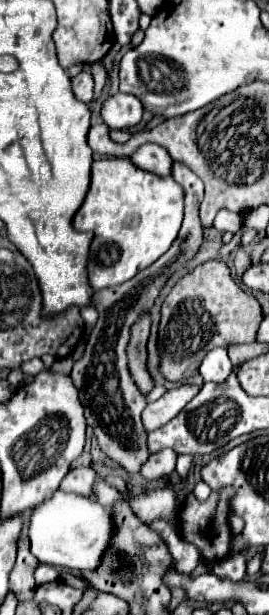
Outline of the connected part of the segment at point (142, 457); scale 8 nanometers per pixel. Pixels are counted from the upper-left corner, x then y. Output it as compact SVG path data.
M173 163L173 179L185 191L185 219L183 219L177 239L173 241L171 249L163 257L159 257L153 265L143 269L133 279L125 281L123 285L101 289L97 293L93 293L93 307L99 311L99 319L87 337L87 345L85 345L81 359L75 361L73 371L71 371L73 383L79 389L79 397L85 407L87 425L93 429L93 433L99 441L99 447L113 461L123 465L125 471L129 471L129 473L137 473L141 463L147 461L147 457L149 457L147 433L141 425L141 411L145 409L147 403L145 403L143 393L135 385L131 371L127 369L127 345L129 345L129 337L131 337L131 325L135 325L135 321L139 321L139 317L143 317L143 313L147 313L153 307L153 303L159 297L165 283L173 275L181 273L195 259L195 255L201 251L201 247L205 243L205 233L203 233L201 221L199 221L199 203L203 199L203 181L181 163Z

